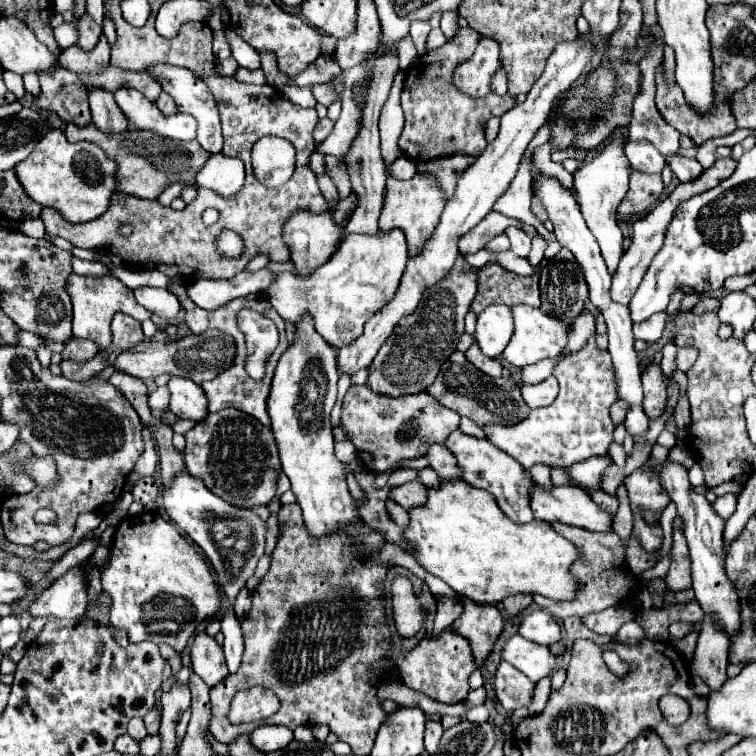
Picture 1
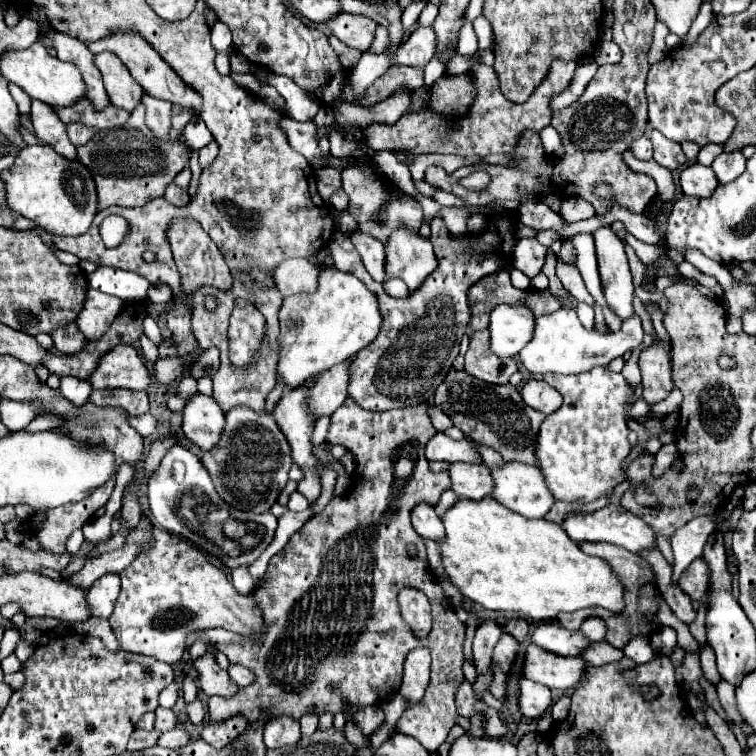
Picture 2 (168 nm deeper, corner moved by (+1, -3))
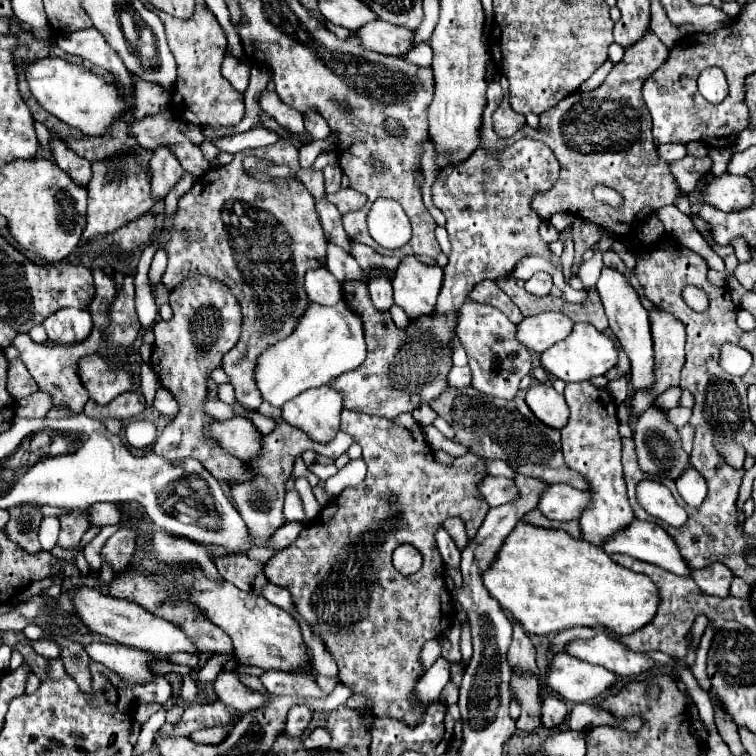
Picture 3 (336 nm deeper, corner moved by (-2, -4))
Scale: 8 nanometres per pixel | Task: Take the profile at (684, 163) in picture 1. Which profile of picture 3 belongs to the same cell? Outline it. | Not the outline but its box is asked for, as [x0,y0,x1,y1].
[702,173,752,211]

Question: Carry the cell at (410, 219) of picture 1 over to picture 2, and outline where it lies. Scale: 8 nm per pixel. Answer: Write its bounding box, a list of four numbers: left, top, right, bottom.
[385,228,437,292]

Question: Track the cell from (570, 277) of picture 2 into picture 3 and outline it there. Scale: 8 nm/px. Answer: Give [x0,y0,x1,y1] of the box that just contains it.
[332,139,562,419]

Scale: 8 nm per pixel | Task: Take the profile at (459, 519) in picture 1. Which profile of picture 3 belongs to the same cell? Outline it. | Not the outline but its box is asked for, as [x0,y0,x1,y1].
[482,519,658,635]

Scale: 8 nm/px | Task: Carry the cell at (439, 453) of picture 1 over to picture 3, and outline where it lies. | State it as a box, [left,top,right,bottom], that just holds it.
[478,475,516,507]

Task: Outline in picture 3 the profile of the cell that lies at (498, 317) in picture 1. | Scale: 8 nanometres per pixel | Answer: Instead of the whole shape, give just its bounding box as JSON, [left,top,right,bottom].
[516,313,572,353]

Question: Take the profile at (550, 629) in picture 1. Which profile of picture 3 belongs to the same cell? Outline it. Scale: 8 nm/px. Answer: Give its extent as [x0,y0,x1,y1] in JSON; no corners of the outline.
[564,633,654,677]

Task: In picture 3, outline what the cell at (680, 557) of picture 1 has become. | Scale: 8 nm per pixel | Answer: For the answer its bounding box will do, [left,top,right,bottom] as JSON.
[690,563,732,597]

